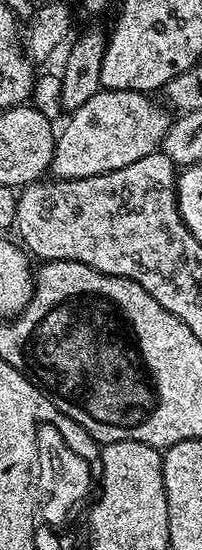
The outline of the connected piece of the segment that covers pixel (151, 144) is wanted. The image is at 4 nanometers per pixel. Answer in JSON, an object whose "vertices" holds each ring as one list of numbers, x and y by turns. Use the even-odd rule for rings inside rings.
{"vertices":[[97,91,95,97,68,116,62,131,60,128,53,150,52,174,57,179,95,177,154,154,169,132,171,111,164,102,153,99,156,98,152,94,143,91]]}

